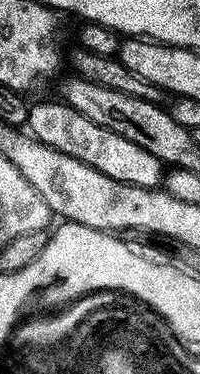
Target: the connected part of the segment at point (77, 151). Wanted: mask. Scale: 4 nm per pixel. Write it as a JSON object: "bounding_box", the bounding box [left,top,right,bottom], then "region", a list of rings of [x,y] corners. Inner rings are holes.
{"bounding_box":[25,100,164,189],"region":[[[54,100],[39,101],[30,106],[25,125],[31,137],[123,184],[154,189],[164,180],[163,162],[149,155],[145,147],[137,147],[137,143],[129,143],[129,139],[121,139],[121,135],[113,135],[113,131],[97,127],[97,123],[85,119],[85,115],[81,115],[73,107],[64,105],[62,100]]]}

